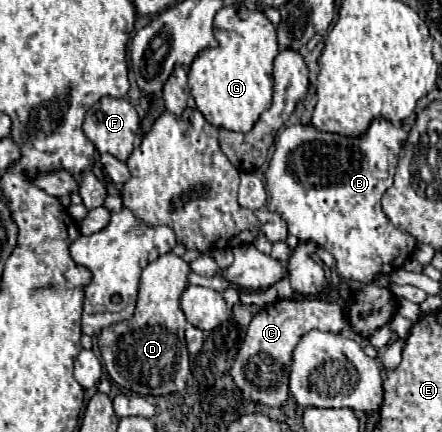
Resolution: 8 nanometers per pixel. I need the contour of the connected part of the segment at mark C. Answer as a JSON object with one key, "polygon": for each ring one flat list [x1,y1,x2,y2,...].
{"polygon":[[279,299,273,305,267,305,261,309,249,323,245,341,235,357,235,363,231,367,231,377,241,389,243,397,249,401,259,401,269,407,283,407,285,401,289,399,289,367,291,367,291,357,293,357,293,347,297,347,301,335,319,329,319,331,337,331,341,333,347,327,347,315,345,309,337,303,327,303,321,299,303,299,303,301,293,301,293,299]]}

